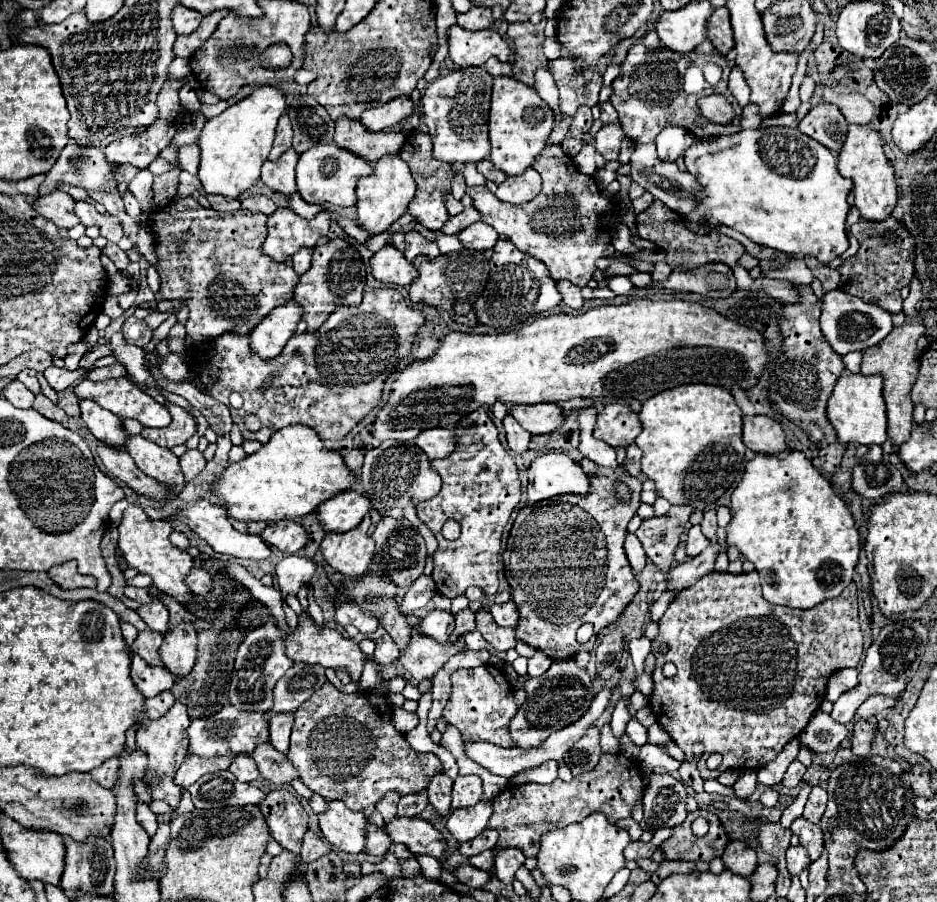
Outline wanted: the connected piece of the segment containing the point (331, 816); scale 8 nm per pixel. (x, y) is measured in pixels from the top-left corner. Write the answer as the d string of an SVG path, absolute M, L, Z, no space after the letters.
M327 801L327 809L317 815L323 837L339 851L361 853L365 845L367 817L351 811L343 801Z

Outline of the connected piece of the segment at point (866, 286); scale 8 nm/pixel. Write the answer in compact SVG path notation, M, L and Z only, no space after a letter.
M887 217L883 221L861 219L855 225L851 225L849 231L857 237L861 247L851 259L845 259L839 267L839 289L857 295L863 301L879 303L889 313L899 313L903 305L901 289L911 283L915 271L915 237L895 217Z

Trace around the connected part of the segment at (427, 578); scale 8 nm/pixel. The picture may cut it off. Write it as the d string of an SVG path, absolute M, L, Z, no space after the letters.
M421 575L421 577L407 589L407 595L405 595L401 603L399 603L401 613L407 615L407 613L411 613L411 611L424 608L425 605L427 605L427 601L433 597L433 591L437 593L431 575Z

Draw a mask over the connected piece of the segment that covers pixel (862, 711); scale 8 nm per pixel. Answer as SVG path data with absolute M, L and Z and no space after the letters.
M871 695L855 713L855 721L857 719L871 719L873 715L879 715L883 709L893 707L895 705L895 697L887 697L887 695Z

